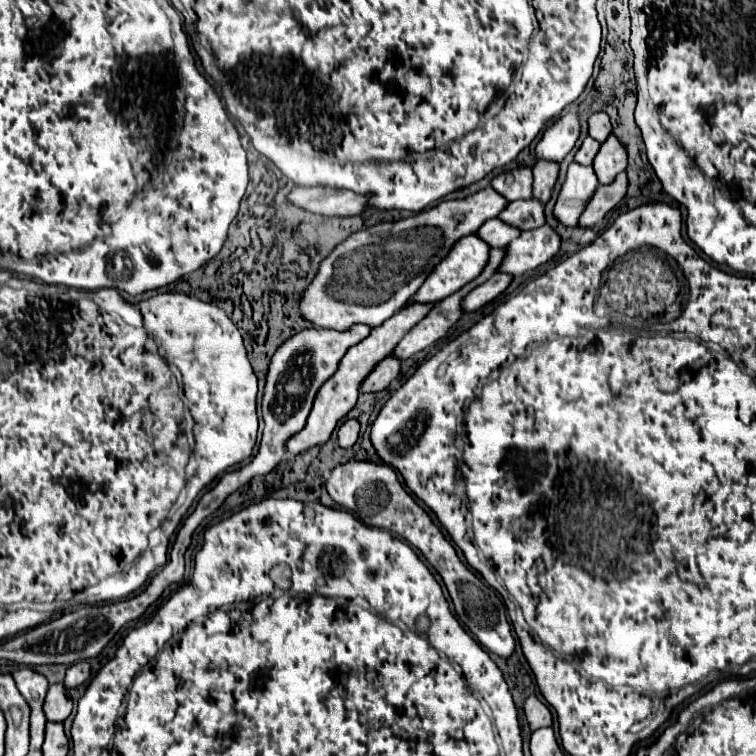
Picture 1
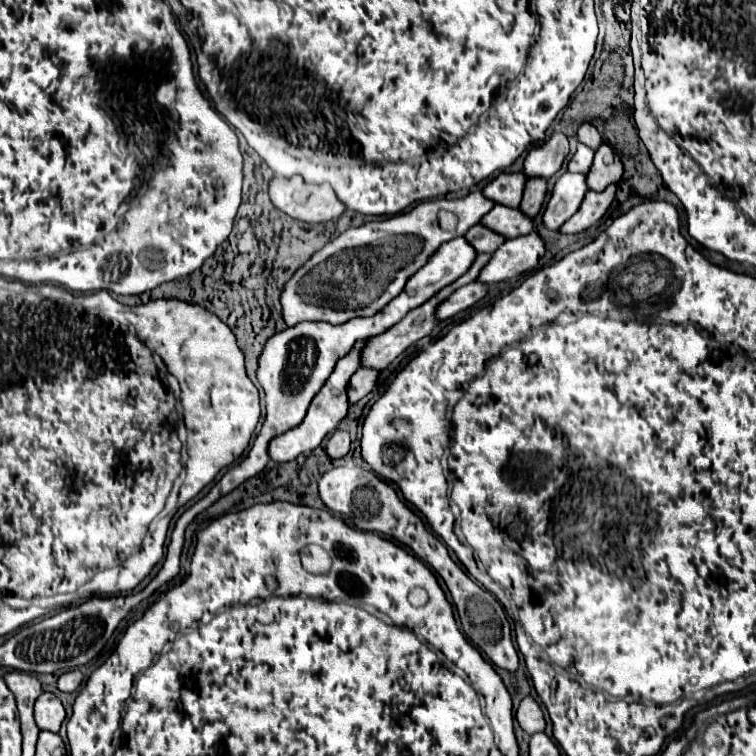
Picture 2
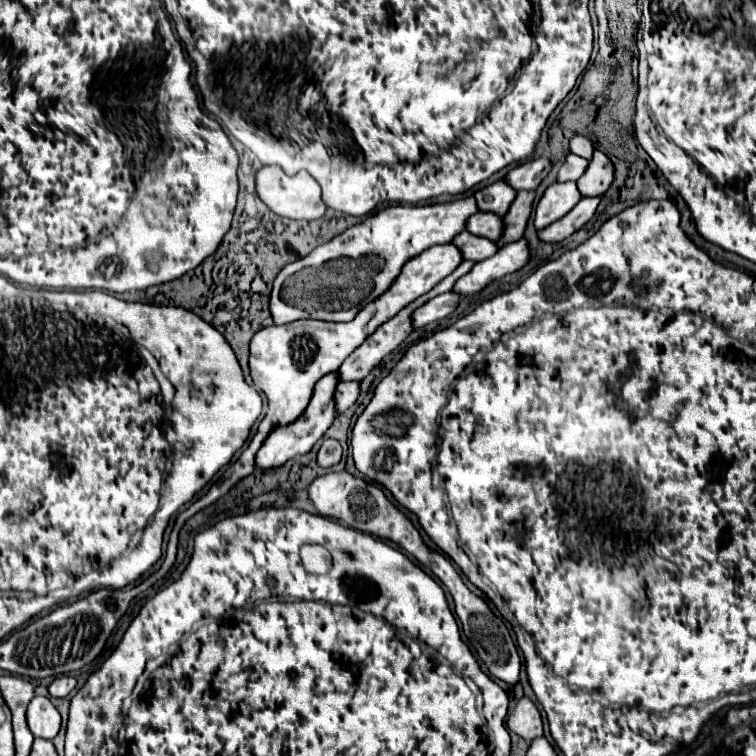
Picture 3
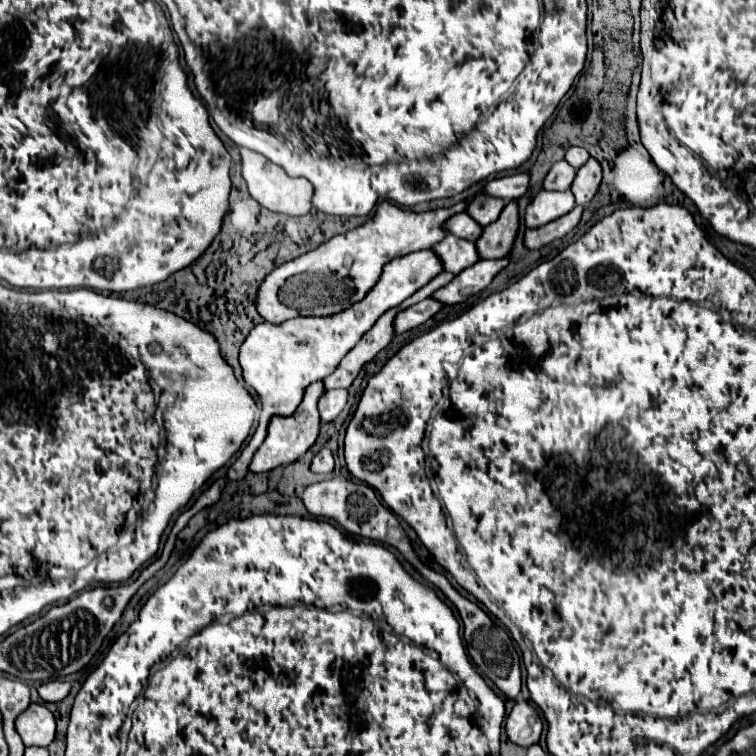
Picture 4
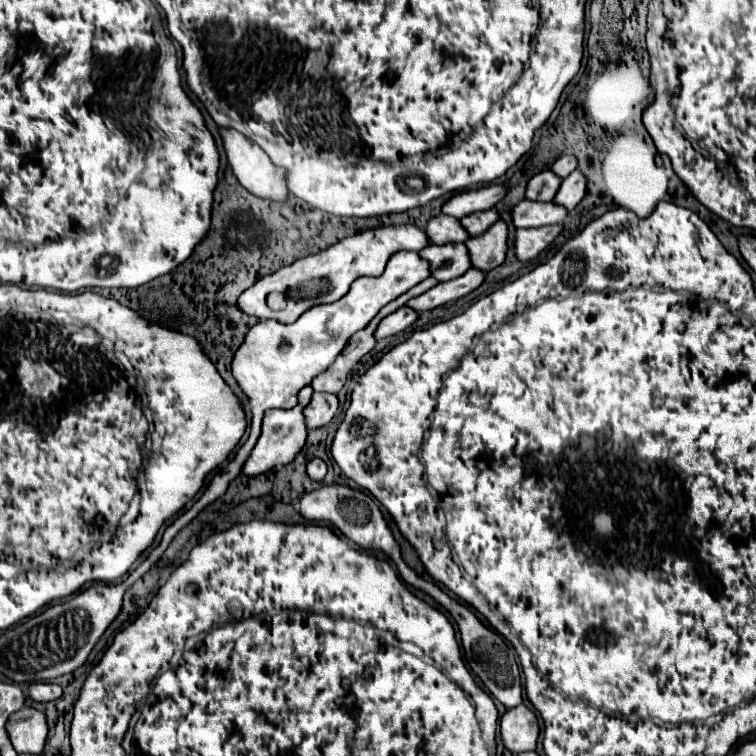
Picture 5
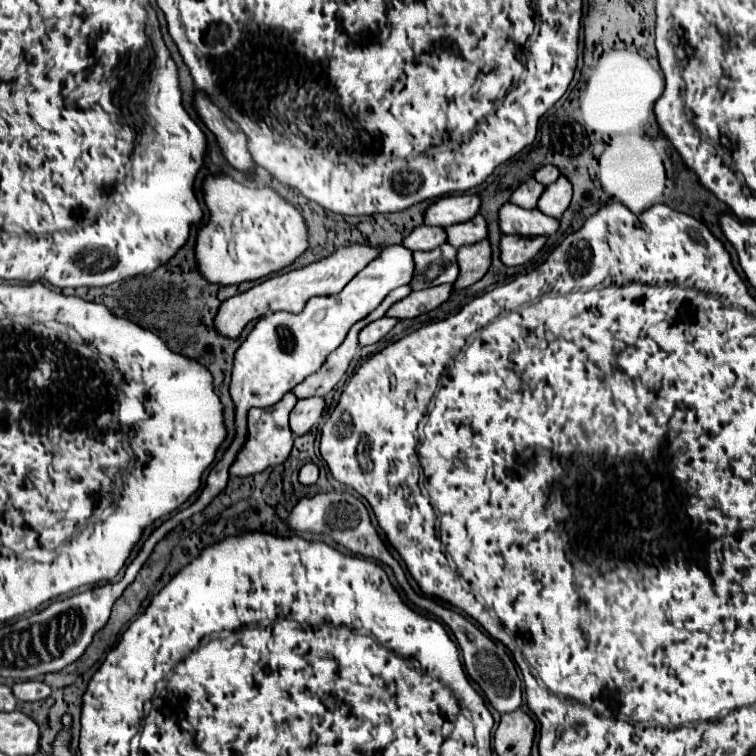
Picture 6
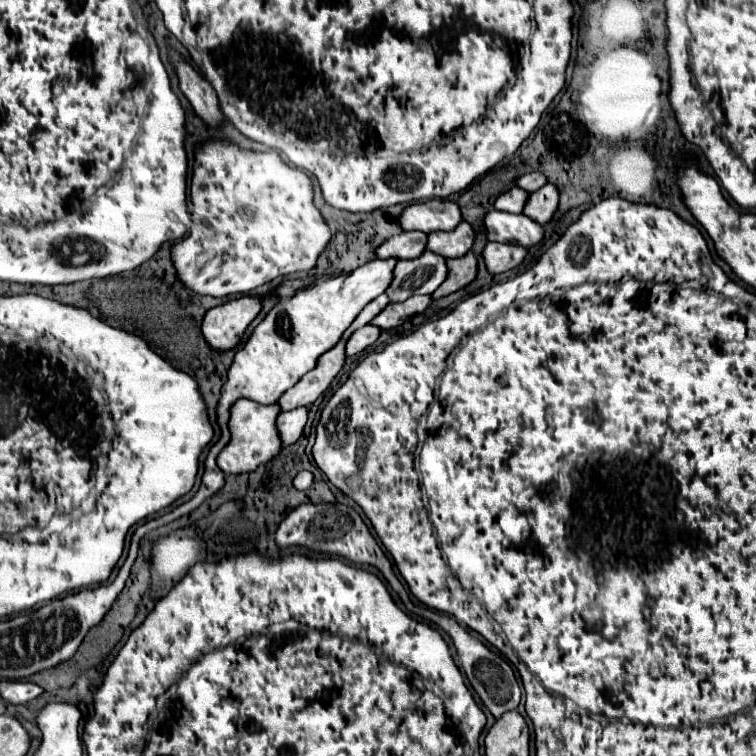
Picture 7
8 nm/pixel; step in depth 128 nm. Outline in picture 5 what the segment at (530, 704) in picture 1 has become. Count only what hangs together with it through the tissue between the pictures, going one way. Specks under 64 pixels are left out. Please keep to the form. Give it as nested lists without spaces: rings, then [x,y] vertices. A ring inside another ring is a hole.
[[[524,704],[506,710],[506,714],[500,718],[500,738],[504,748],[512,754],[534,750],[538,732],[540,726],[536,714]]]

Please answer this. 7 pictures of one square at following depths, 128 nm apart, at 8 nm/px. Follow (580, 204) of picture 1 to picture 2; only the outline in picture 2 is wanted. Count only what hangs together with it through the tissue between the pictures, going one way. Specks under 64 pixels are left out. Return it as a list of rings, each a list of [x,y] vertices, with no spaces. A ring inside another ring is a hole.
[[[566,172],[552,190],[552,196],[546,204],[546,210],[542,214],[542,222],[548,230],[558,230],[582,204],[586,188],[586,176],[584,174],[570,174]]]

